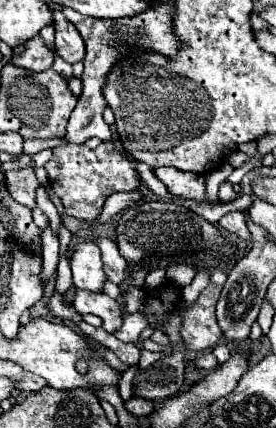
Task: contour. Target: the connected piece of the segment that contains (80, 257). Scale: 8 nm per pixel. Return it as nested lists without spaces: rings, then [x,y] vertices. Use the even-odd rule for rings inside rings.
[[[94,241],[78,243],[70,255],[70,267],[74,275],[74,285],[86,291],[102,293],[102,285],[106,281],[102,259],[98,253],[98,245]]]

